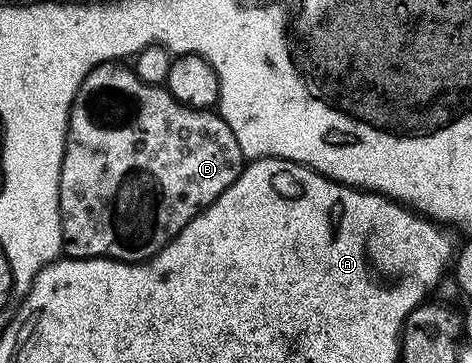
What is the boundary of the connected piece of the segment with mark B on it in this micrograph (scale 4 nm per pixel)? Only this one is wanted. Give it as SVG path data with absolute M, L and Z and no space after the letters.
M116 60L94 67L83 79L69 109L60 211L63 249L70 257L111 257L115 261L154 257L191 219L213 205L247 164L239 139L235 139L220 112L179 101L165 85L143 83L125 65Z

